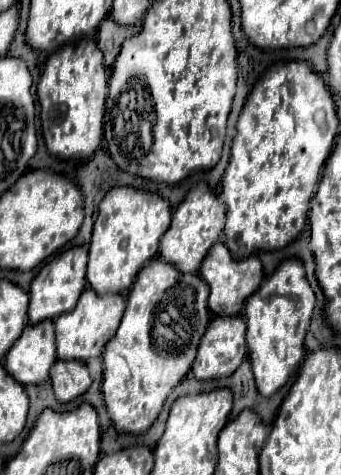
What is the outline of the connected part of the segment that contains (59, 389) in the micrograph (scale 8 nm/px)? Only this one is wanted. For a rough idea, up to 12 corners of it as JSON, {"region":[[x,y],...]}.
{"region":[[82,361],[50,369],[60,403],[76,399],[92,383]]}

